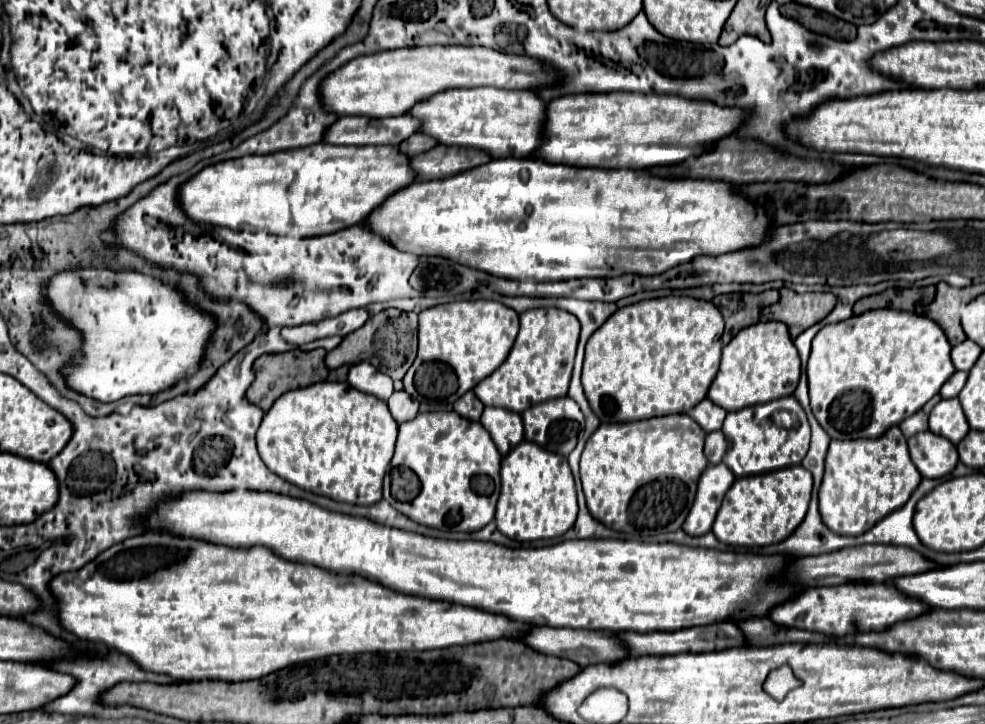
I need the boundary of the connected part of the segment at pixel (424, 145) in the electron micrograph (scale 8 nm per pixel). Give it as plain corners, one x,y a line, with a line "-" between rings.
414,133
412,137
408,137
406,141
402,141
400,145
398,145
398,149
400,149
400,153
404,153
404,155
418,155
418,153
422,153
422,151
428,151
430,147
434,147
436,143
434,143
434,139
430,139
428,135
418,135
418,133

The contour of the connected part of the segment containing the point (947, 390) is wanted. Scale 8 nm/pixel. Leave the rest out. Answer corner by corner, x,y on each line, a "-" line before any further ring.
956,371
940,389
940,395
942,399
950,399
950,397
958,397
958,393
962,391
962,387
966,385
966,379
968,379
968,373
962,373
962,371

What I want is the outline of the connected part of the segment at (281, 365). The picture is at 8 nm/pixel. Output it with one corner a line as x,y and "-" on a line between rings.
294,349
294,351
288,351
288,353
274,353
274,355
260,357
254,363
256,379
250,385
250,389
246,393
246,399
250,403
258,405
262,411
268,411
274,405
274,401
280,395
284,395
286,391
308,387
308,385
314,385
314,383
320,383
320,381
346,381
350,367
344,365
344,367
338,367
334,371
332,369
326,369
324,357
326,357
326,351
324,349
314,349
314,351

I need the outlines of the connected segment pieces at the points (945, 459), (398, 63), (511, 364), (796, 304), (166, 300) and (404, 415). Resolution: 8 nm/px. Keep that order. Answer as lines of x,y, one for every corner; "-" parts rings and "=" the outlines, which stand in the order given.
922,431
910,437
908,449
912,463
916,465
920,475
928,479
940,479
948,475
958,463
954,443
950,443
940,435
934,435
932,431
=
402,47
356,57
320,83
320,103
326,113
352,117
394,117
404,115
418,99
436,95
454,87
502,87
502,89
534,89
550,83
550,69
526,57
504,55
486,47
=
534,309
520,315
520,333
508,359
482,383
474,387
478,399
490,407
504,407
522,413
532,405
564,397
572,377
574,355
580,335
580,323
562,309
=
780,289
780,301
762,311
762,319
776,319
788,325
790,337
796,339
810,325
822,321
836,305
832,293
804,293
798,295
792,289
=
108,267
72,269
56,275
50,283
50,301
66,321
84,333
84,355
74,363
74,367
64,369
64,377
74,391
98,401
158,393
176,385
186,375
194,375
206,339
216,325
210,315
188,305
188,301
172,287
140,273
112,273
=
394,391
392,397
388,399
388,407
390,407
390,413
396,419
396,423
410,421
418,415
418,401
412,399
410,395
406,395
406,391

